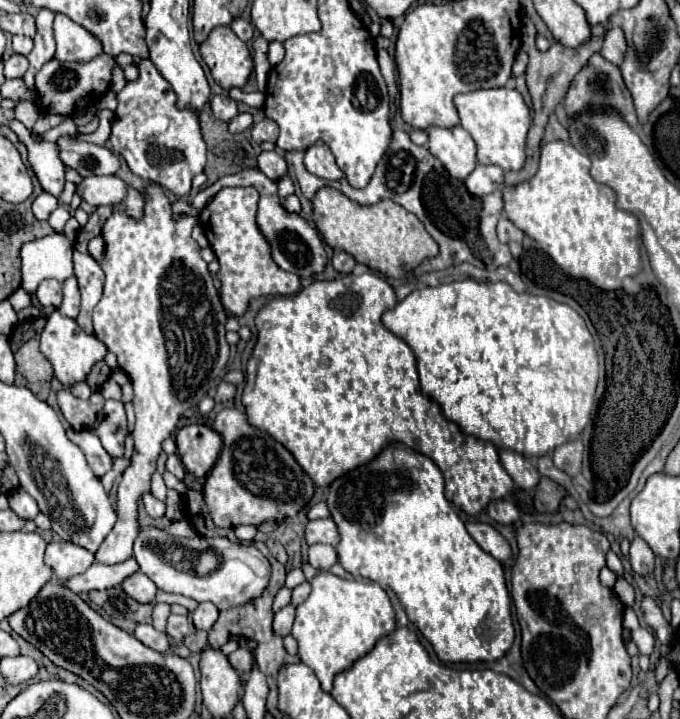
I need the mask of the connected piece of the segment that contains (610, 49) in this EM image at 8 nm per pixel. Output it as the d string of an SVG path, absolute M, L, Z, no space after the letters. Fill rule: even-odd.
M611 28L605 36L605 42L603 42L603 48L601 48L601 56L617 66L621 66L623 62L623 56L625 56L625 50L627 50L627 44L625 44L625 36L623 36L623 30L621 28Z

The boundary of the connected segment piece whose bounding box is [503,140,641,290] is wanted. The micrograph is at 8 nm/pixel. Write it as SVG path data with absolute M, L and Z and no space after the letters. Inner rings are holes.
M561 140L545 144L541 148L537 174L515 188L503 188L505 214L519 230L539 242L563 272L573 278L585 278L597 288L613 290L615 274L623 274L623 262L641 262L639 220L631 212L615 208L615 192L609 186L595 182L589 174L589 168L591 160L573 144Z

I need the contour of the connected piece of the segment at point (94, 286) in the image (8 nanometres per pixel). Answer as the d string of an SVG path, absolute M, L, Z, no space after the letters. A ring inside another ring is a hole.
M75 250L73 264L75 264L75 276L79 282L79 290L81 290L81 312L77 316L77 324L83 328L83 332L93 334L91 312L95 304L101 300L105 274L91 254L81 254Z

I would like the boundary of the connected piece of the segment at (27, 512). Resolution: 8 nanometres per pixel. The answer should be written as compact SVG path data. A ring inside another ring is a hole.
M17 488L13 494L9 494L9 506L17 516L23 516L23 520L27 518L35 518L39 514L39 508L35 504L35 500L31 500L31 496L23 490ZM17 492L17 494L15 494Z

